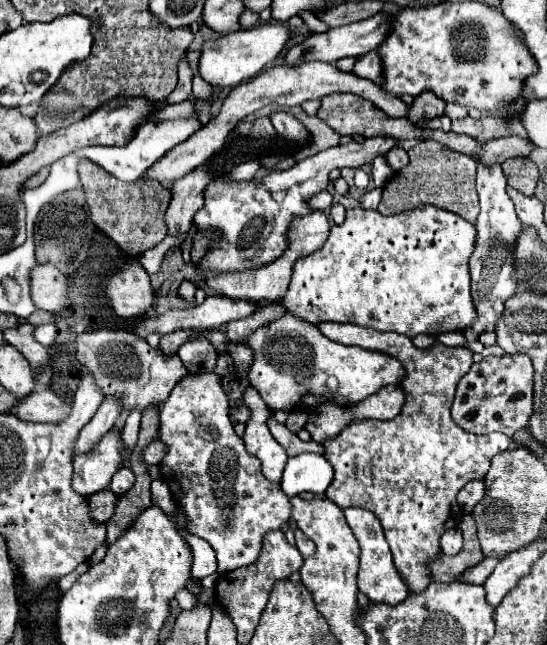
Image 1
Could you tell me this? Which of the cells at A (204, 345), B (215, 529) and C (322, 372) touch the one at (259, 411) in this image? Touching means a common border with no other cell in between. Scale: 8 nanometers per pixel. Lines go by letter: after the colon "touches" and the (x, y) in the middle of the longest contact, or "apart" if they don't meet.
A: apart
B: touches (259, 461)
C: touches (261, 397)

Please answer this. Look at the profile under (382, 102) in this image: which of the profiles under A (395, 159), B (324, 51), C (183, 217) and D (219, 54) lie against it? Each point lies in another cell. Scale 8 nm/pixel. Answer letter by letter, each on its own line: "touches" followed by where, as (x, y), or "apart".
A: apart
B: touches (307, 61)
C: touches (187, 173)
D: touches (252, 77)

